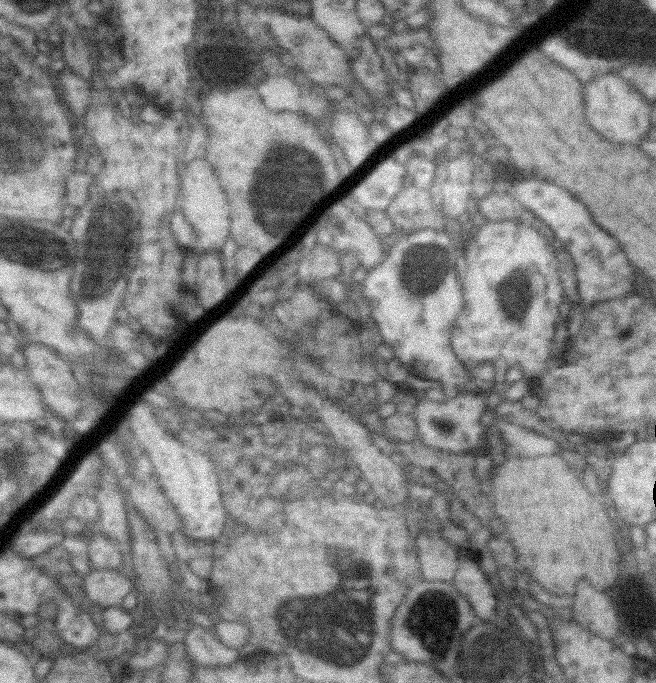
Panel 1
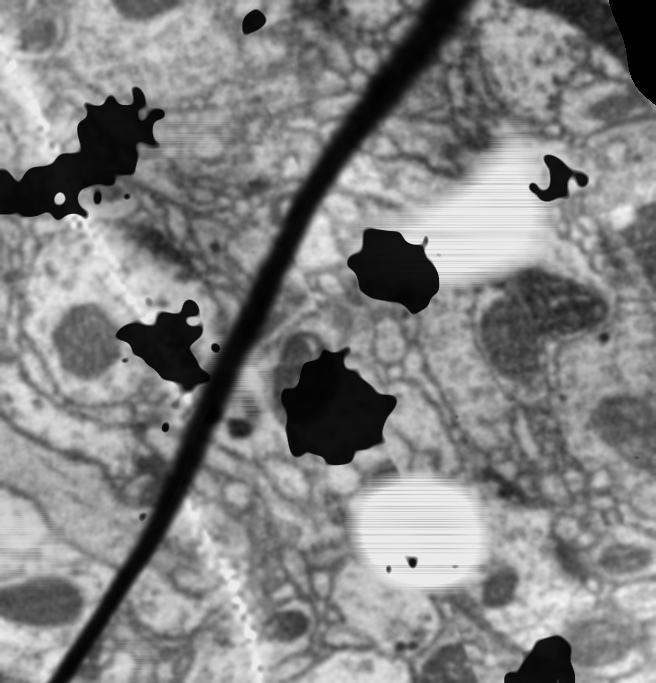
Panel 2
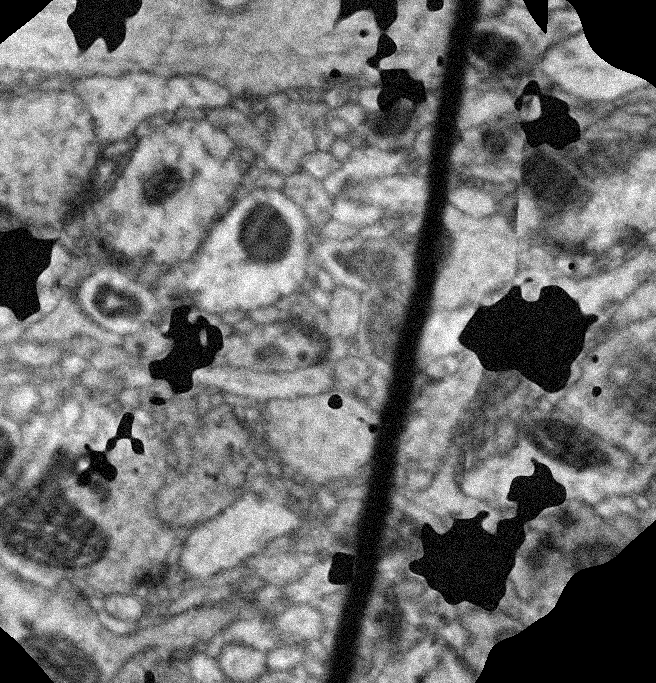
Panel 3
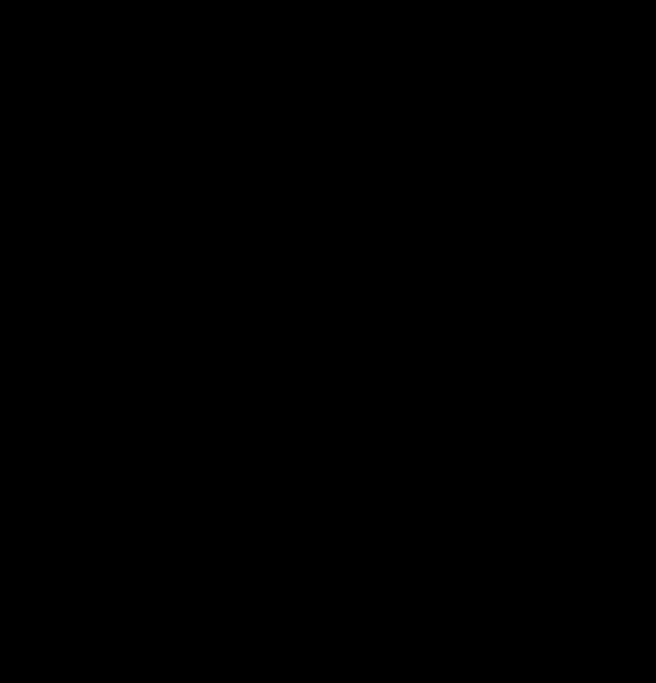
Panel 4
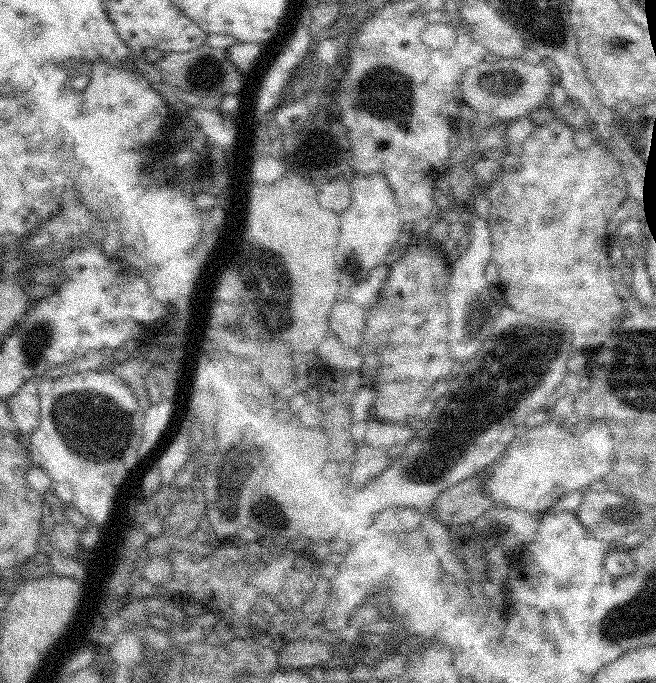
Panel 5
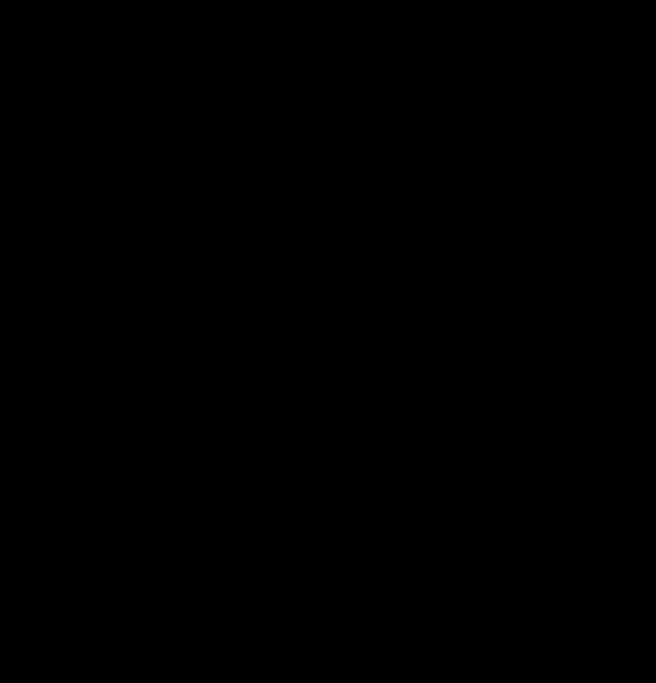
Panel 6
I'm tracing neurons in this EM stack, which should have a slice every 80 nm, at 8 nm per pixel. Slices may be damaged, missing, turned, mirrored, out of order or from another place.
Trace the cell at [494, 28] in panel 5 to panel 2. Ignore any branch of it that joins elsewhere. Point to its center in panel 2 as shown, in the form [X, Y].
[641, 599]

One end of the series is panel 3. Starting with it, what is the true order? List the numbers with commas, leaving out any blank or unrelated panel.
3, 1, 2, 5

